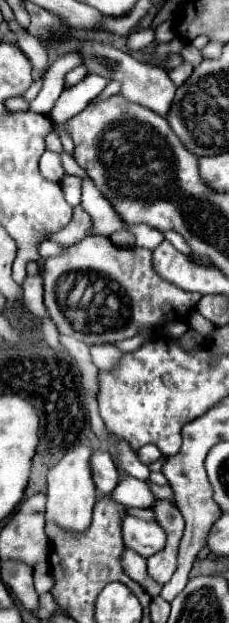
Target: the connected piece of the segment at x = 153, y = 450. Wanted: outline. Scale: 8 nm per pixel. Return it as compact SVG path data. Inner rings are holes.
M147 444L147 446L143 446L139 452L137 452L137 456L139 456L139 460L143 462L143 464L153 464L155 460L159 460L161 458L161 452L157 450L157 446L153 446L153 444Z

